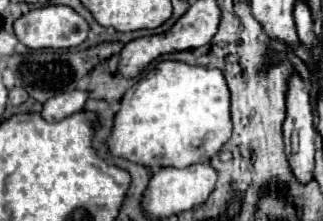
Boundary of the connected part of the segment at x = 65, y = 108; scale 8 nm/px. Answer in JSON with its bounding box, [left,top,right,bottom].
[41,91,89,121]

